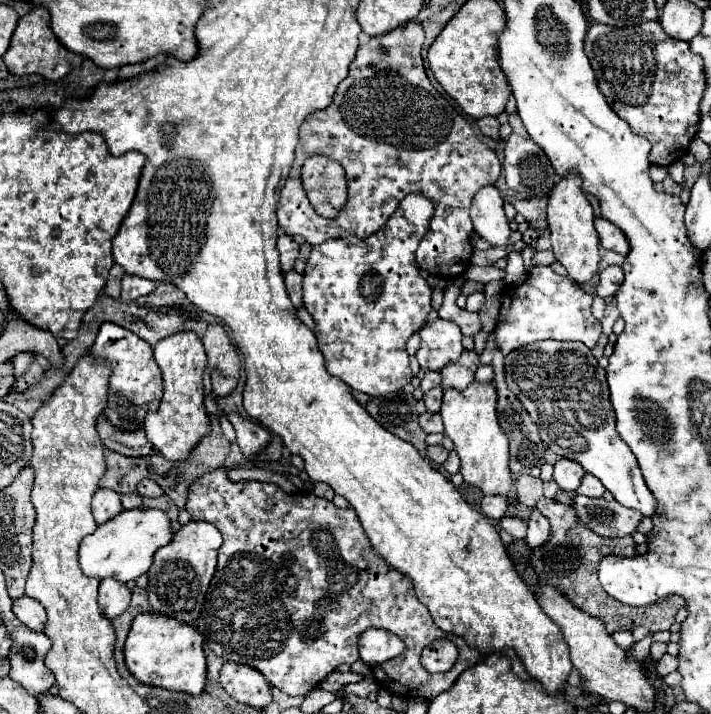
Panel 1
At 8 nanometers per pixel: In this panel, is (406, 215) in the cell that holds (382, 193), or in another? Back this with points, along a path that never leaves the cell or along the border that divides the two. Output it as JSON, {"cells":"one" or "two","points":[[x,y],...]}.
{"cells":"two","points":[[380,229],[385,226],[387,220],[391,219],[391,216],[408,195],[412,193],[422,194],[429,200]]}

